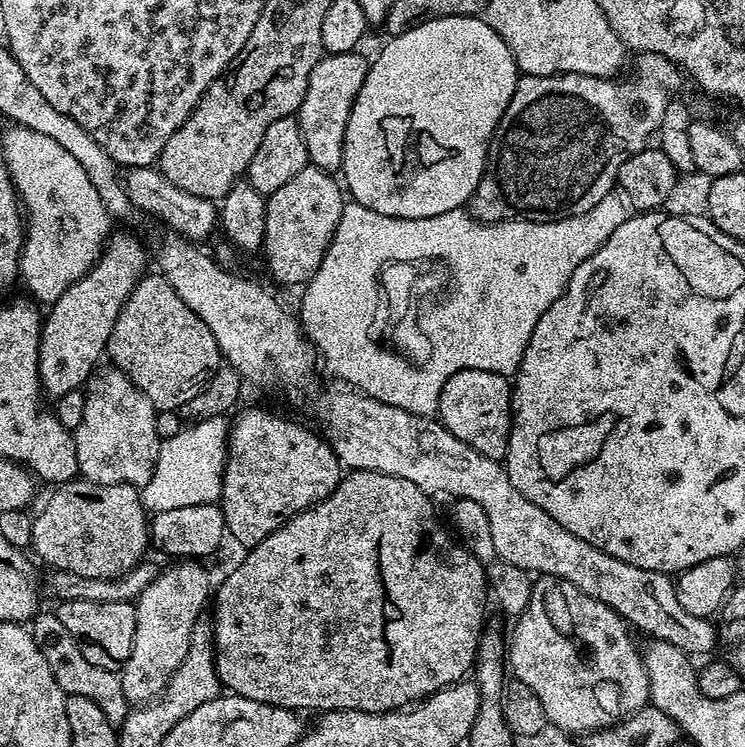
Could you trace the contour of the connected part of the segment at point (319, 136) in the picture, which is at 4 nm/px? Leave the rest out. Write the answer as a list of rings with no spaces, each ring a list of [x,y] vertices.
[[[359,51],[334,52],[321,55],[320,60],[310,70],[306,94],[300,103],[300,109],[294,113],[294,119],[302,134],[302,142],[306,142],[306,154],[311,167],[320,168],[323,172],[335,173],[344,162],[344,139],[346,126],[350,118],[350,110],[358,98],[358,90],[362,90],[362,82],[370,67],[369,61],[360,57]]]

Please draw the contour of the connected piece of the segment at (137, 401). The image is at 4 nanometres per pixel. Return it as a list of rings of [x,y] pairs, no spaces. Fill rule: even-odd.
[[[115,366],[107,367],[101,367],[92,373],[84,392],[86,414],[82,414],[82,422],[74,429],[80,476],[96,484],[143,486],[150,482],[154,474],[154,466],[162,443],[158,430],[155,429],[158,410],[134,387],[132,379],[126,373]]]

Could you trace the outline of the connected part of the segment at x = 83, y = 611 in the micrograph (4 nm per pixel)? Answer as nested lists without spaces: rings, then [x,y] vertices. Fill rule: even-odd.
[[[78,600],[63,601],[59,607],[56,616],[65,634],[76,643],[75,651],[78,655],[86,658],[86,662],[94,662],[94,666],[116,672],[130,654],[130,646],[134,646],[135,603]]]

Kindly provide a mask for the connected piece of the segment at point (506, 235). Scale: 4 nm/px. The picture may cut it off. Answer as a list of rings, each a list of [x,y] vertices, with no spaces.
[[[610,194],[602,198],[598,206],[577,216],[517,218],[504,220],[500,224],[482,224],[464,210],[438,214],[434,218],[407,220],[397,216],[383,216],[355,202],[345,203],[338,230],[322,258],[322,266],[318,266],[316,273],[303,285],[304,297],[300,300],[300,312],[298,311],[300,326],[304,329],[305,336],[311,340],[312,347],[322,357],[323,367],[325,364],[338,379],[345,380],[348,383],[345,385],[355,386],[365,396],[372,396],[390,406],[398,406],[413,416],[431,417],[440,407],[440,395],[446,382],[462,370],[490,370],[500,376],[515,377],[526,354],[530,334],[534,334],[534,326],[538,326],[538,318],[542,318],[542,314],[546,314],[546,310],[550,310],[550,306],[554,306],[556,299],[564,293],[574,270],[578,270],[578,266],[586,262],[586,258],[596,253],[604,245],[606,238],[610,238],[610,234],[614,234],[614,230],[618,230],[618,226],[628,220],[629,215],[629,205],[620,194]]]

